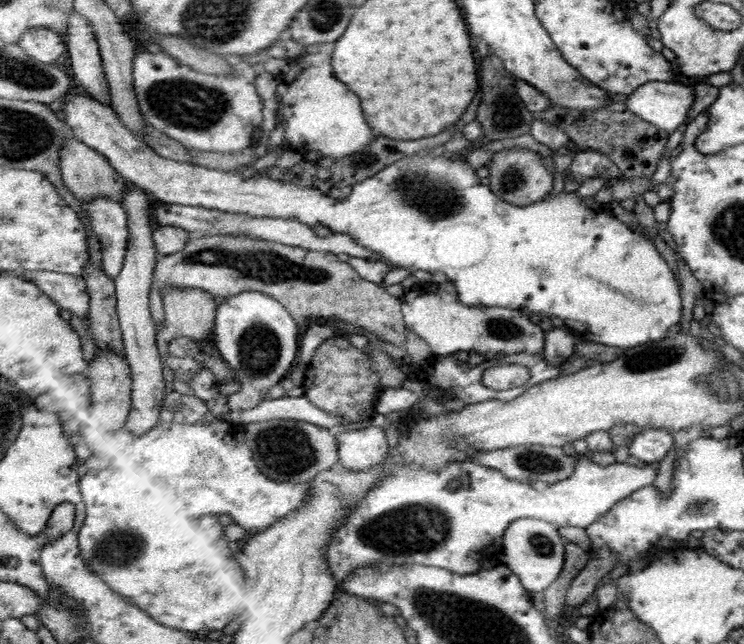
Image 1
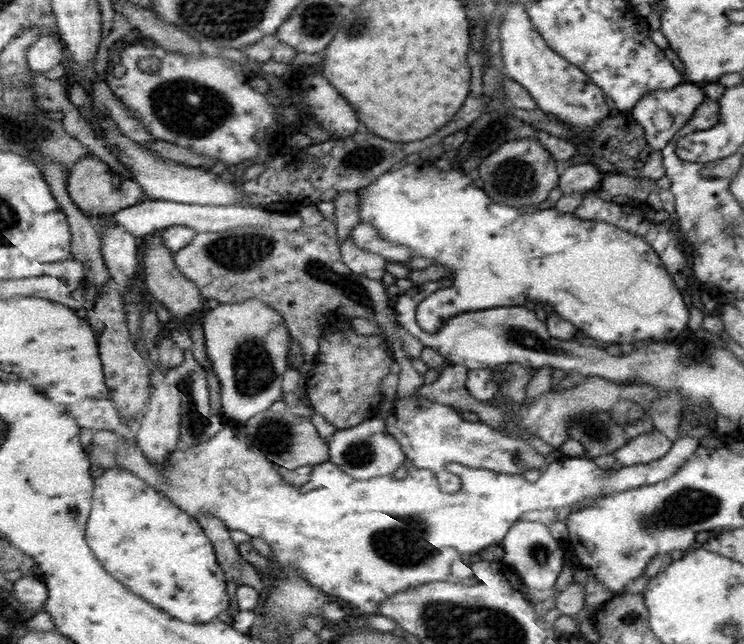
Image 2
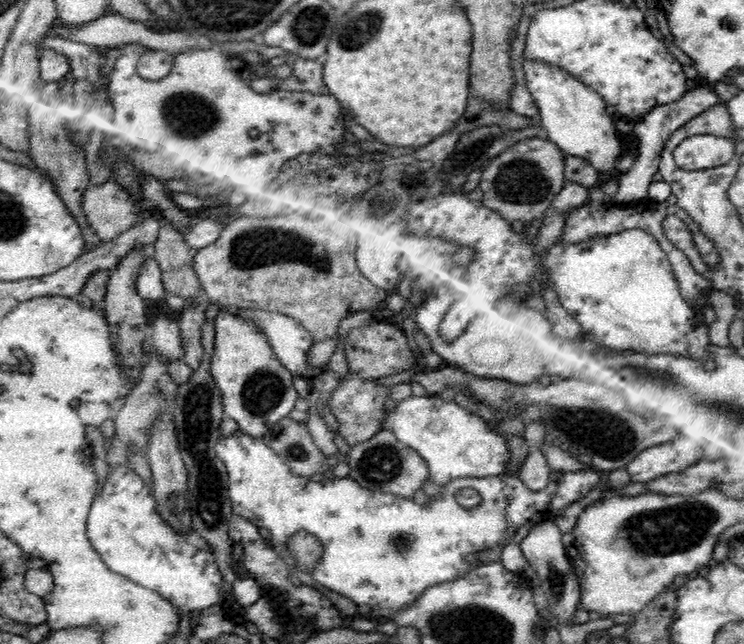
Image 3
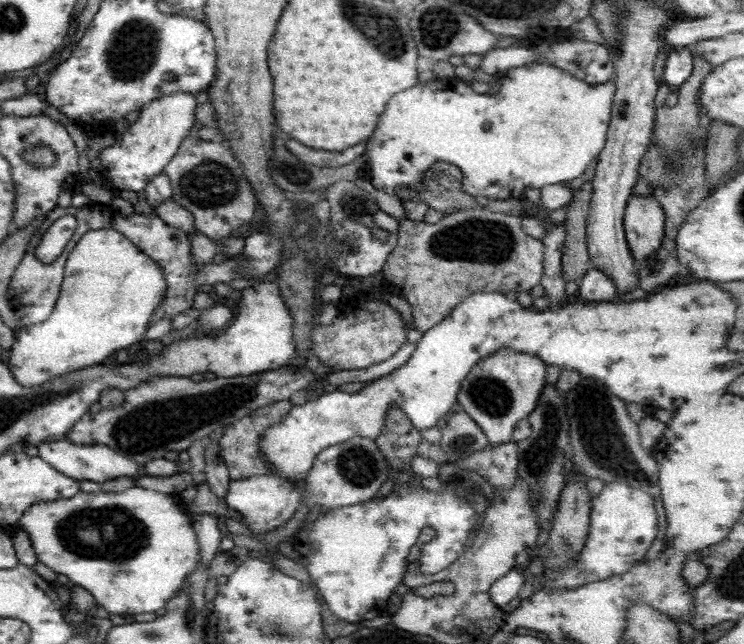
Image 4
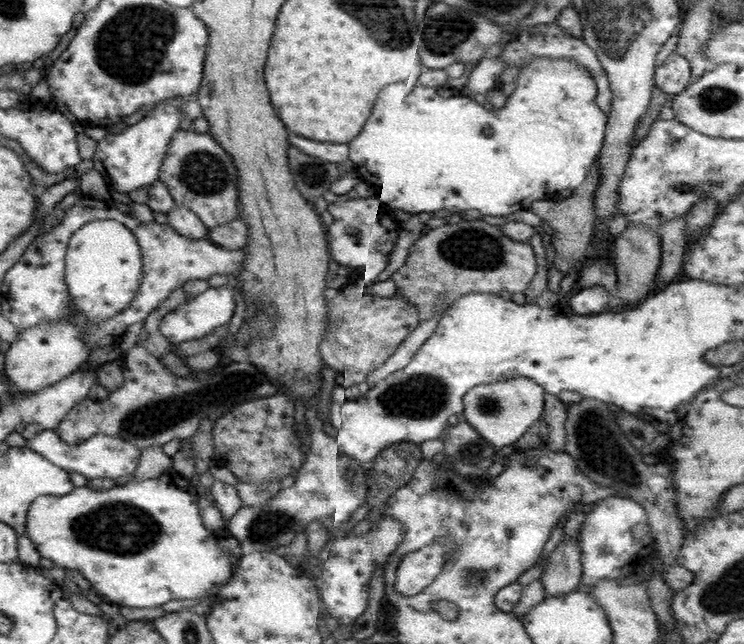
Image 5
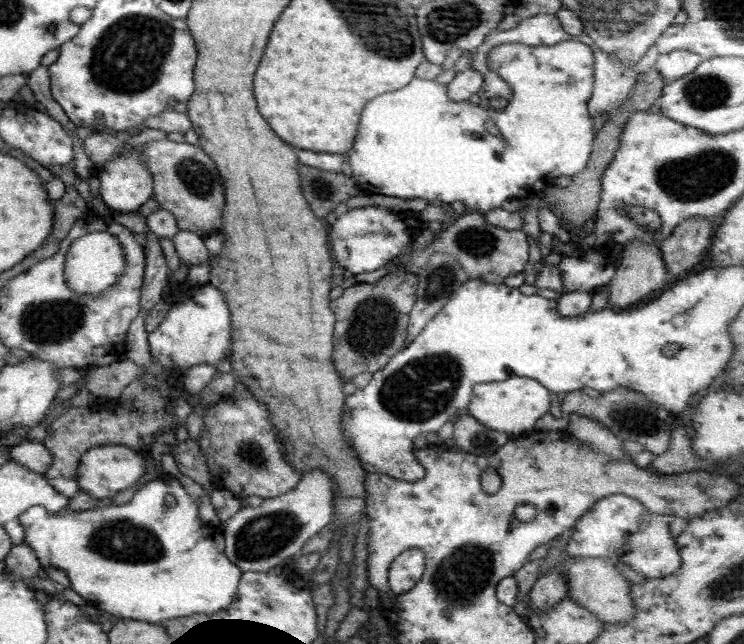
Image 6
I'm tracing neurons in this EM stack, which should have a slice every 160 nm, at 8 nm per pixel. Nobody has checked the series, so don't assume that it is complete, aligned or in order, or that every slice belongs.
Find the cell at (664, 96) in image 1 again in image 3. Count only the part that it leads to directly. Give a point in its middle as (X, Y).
(655, 127)

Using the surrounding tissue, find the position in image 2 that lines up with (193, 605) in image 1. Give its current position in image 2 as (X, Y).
(195, 606)

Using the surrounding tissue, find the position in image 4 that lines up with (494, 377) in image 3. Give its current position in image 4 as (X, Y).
(255, 374)

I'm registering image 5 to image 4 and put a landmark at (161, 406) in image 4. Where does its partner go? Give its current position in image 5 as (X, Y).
(163, 397)

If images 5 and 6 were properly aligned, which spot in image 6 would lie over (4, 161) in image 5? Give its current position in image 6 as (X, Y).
(2, 170)

